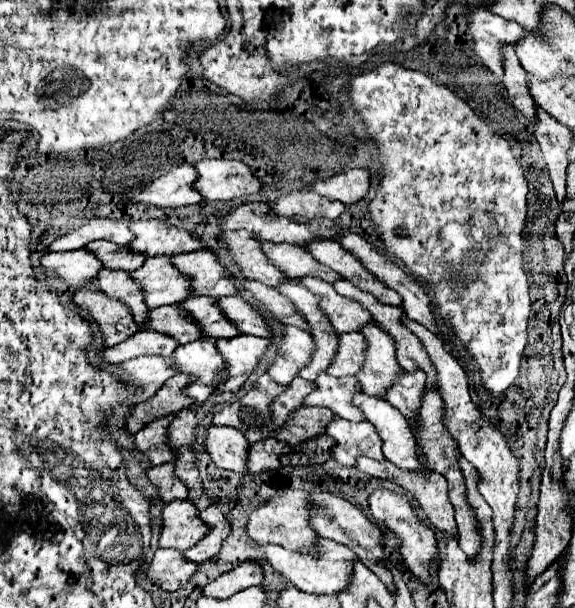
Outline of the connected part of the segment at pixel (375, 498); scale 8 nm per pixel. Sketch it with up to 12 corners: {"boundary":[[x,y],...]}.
{"boundary":[[375,490],[369,508],[399,540],[407,568],[429,580],[435,532],[407,496]]}

